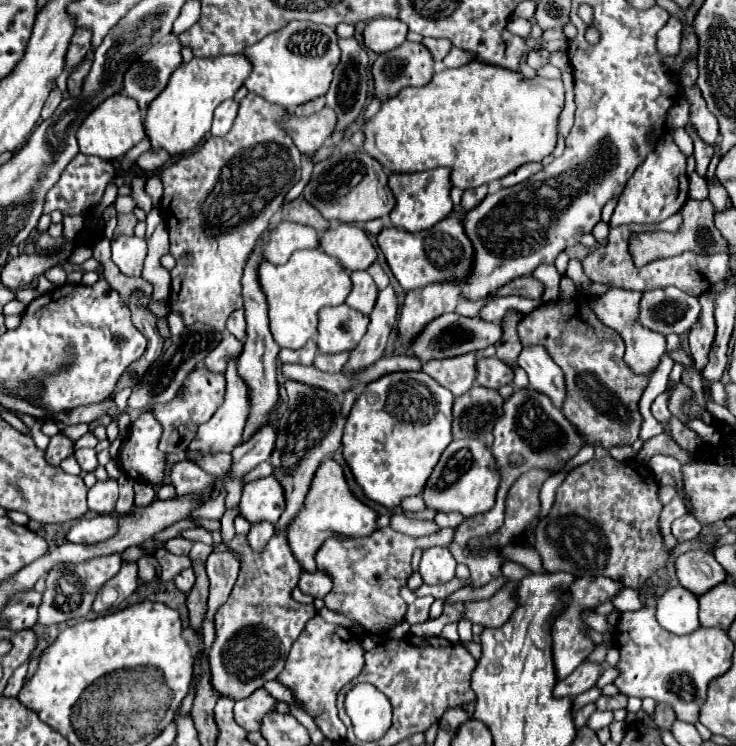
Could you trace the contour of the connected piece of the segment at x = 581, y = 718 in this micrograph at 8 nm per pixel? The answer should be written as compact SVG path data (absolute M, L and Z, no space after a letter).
M589 703L584 707L580 708L574 714L574 723L577 728L582 728L586 726L589 717L596 711L595 703Z

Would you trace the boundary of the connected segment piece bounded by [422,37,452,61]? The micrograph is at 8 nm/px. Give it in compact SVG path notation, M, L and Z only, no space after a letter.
M424 37L422 43L432 51L436 61L442 61L448 55L450 47L452 47L452 43L448 43L448 39L428 39L428 37Z

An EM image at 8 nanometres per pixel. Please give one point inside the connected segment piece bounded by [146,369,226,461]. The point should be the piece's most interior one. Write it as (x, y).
(200, 395)

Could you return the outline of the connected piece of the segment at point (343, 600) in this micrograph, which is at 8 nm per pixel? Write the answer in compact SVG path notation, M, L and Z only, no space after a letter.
M376 529L364 539L340 539L332 537L316 553L316 565L332 579L332 591L324 597L330 611L336 611L352 621L364 625L370 635L386 635L394 625L404 619L406 603L400 597L400 587L412 575L410 559L414 549L420 545L448 545L452 539L452 529L442 529L428 537L408 537L404 533L386 529Z

